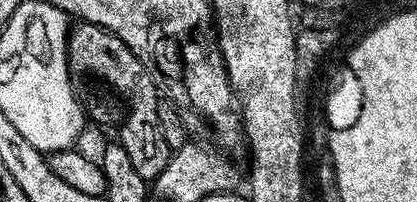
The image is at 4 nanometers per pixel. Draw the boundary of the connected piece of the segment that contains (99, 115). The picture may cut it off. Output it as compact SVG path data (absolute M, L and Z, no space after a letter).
M82 22L71 29L68 61L70 83L84 107L85 117L103 126L114 137L111 139L128 152L132 168L136 168L142 178L158 178L160 172L164 172L172 152L168 144L164 144L158 123L160 95L146 63L140 61L115 34L109 34L104 27L93 26L91 22Z

